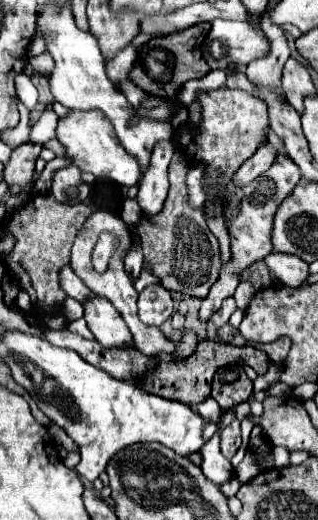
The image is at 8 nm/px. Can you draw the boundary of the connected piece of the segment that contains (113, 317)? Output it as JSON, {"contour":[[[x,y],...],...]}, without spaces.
{"contour":[[[92,296],[82,302],[84,306],[84,320],[88,322],[88,328],[96,336],[96,340],[106,346],[122,346],[122,344],[134,344],[130,330],[122,316],[118,316],[118,310],[102,296]]]}

